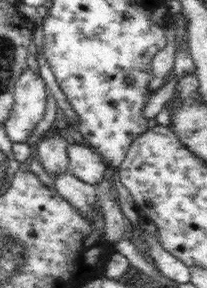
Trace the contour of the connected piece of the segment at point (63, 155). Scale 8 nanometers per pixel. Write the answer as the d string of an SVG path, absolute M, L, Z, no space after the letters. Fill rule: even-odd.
M51 130L48 134L37 140L38 145L36 151L38 151L38 154L36 157L39 158L44 171L48 175L60 175L60 173L69 171L68 143L64 138Z

